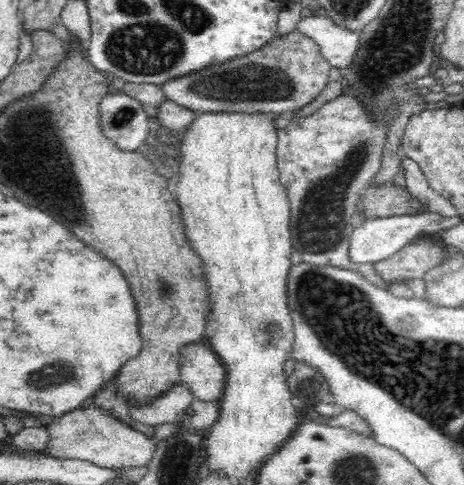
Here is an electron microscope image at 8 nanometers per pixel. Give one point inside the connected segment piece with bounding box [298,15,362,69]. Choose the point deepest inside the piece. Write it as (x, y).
(339, 46)

